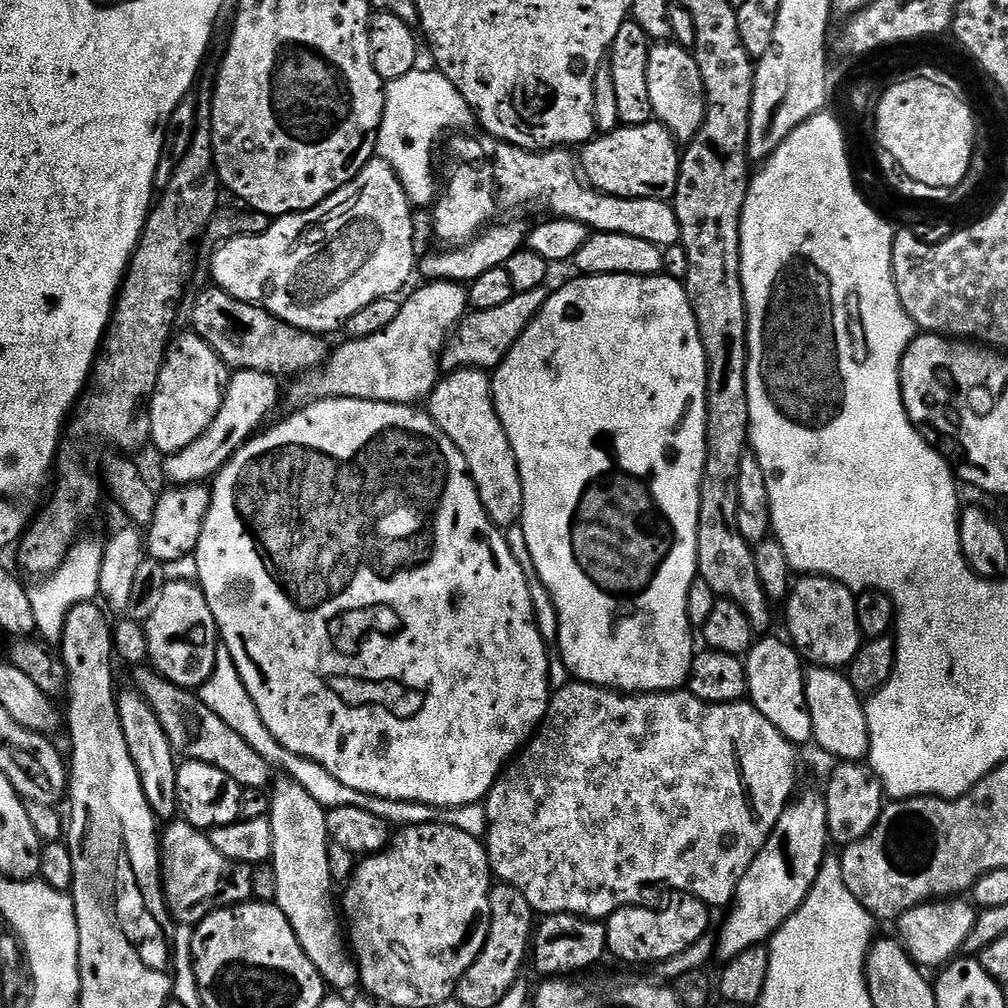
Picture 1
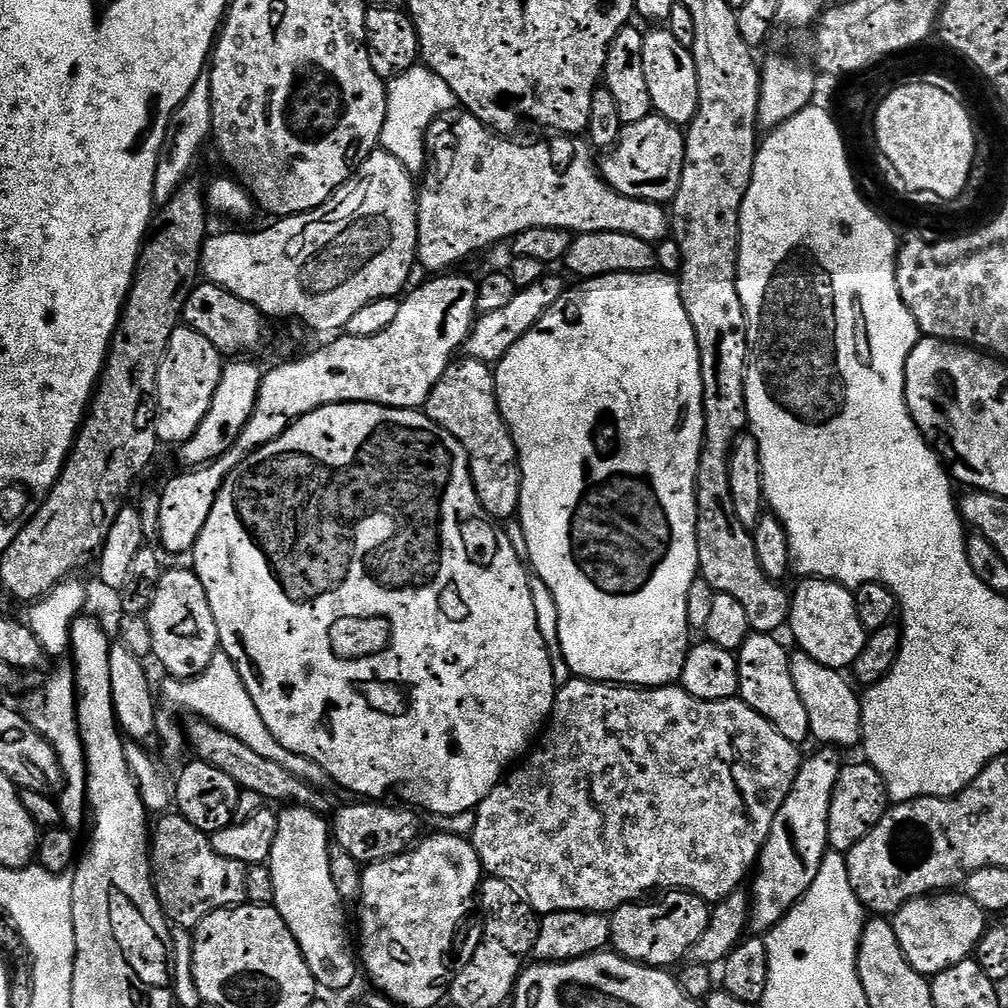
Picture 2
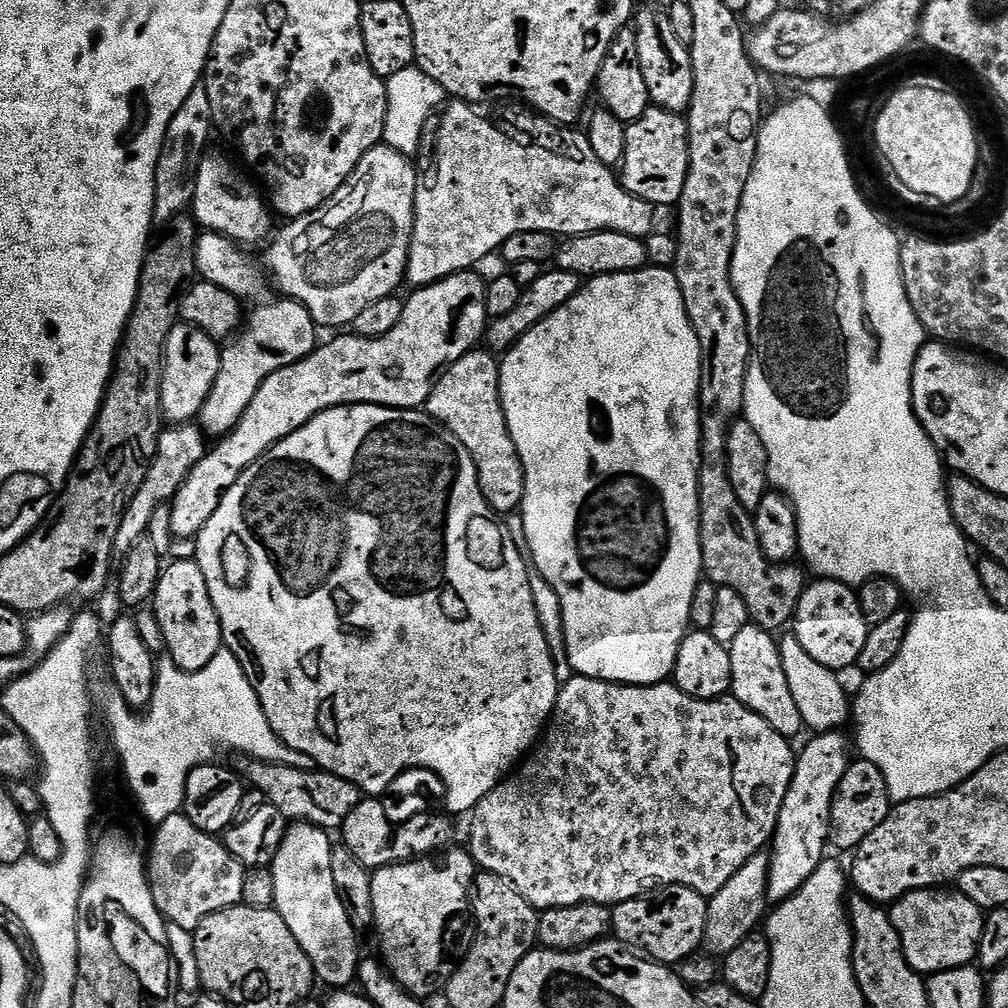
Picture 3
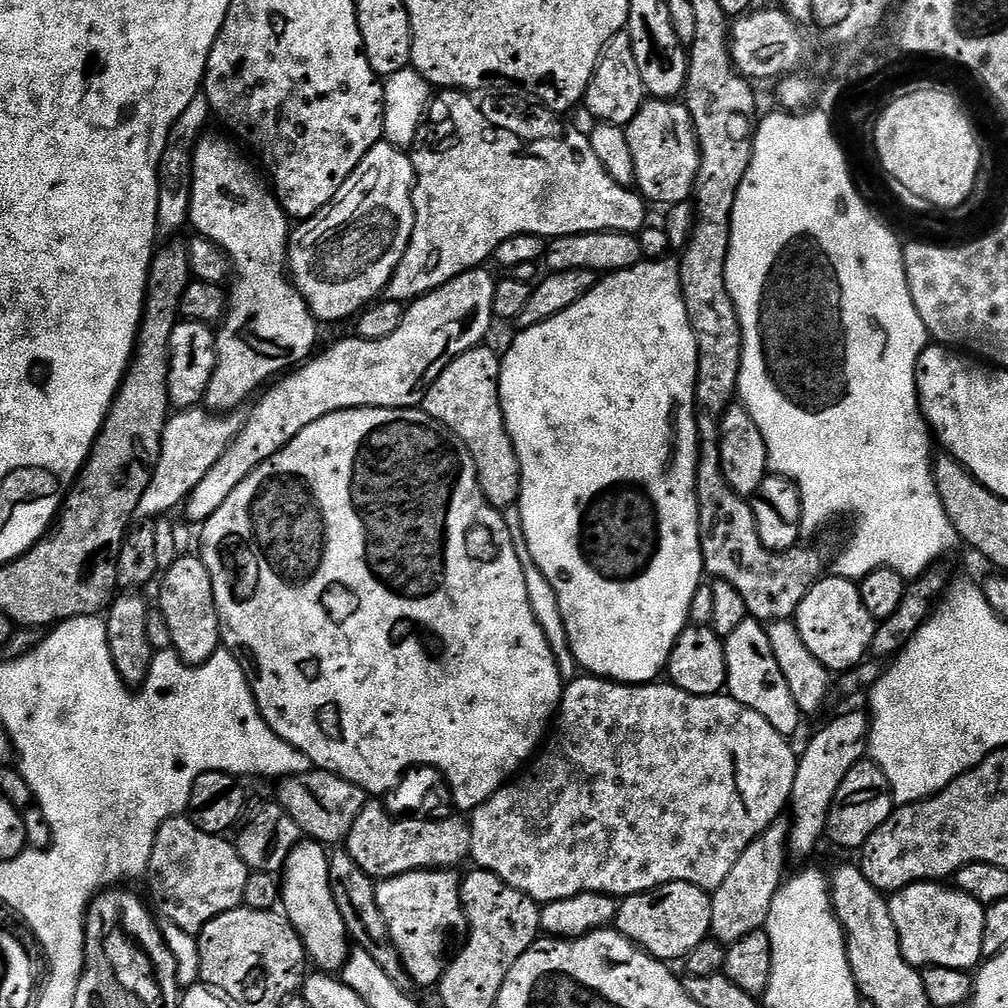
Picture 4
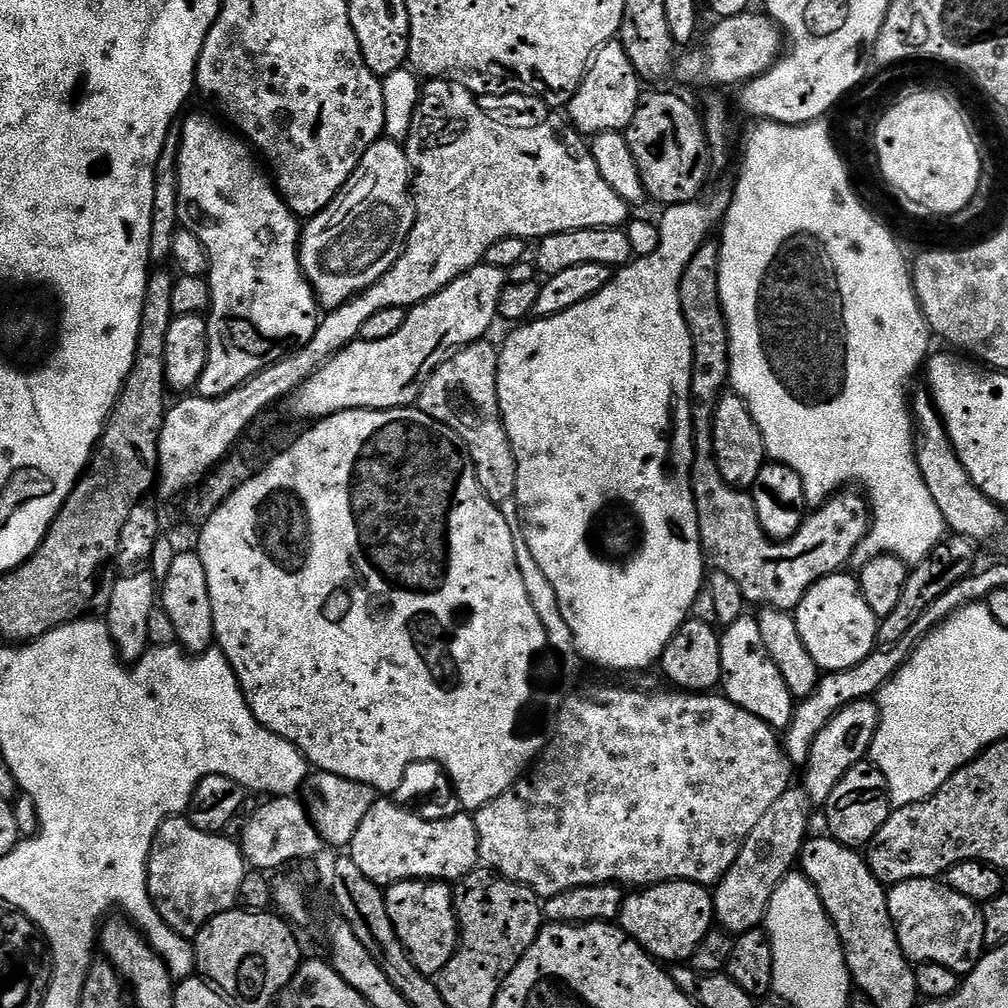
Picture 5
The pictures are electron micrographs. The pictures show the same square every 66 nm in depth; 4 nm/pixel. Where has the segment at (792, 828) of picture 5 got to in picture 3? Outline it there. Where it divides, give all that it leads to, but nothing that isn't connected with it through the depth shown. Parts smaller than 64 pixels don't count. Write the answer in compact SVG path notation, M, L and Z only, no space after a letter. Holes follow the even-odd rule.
M767 851L759 852L718 894L714 894L708 900L708 913L706 914L706 930L704 931L703 947L711 955L722 958L730 954L748 936L761 927L766 913L769 911L768 902L768 872L771 870L771 859ZM765 911L765 912L764 912ZM761 919L761 920L760 920Z

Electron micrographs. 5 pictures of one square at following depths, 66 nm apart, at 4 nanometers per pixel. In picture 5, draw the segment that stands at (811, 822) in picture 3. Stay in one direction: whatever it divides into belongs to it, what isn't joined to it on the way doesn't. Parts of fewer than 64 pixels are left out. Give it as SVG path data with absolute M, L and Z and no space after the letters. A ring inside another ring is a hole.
M871 699L859 700L834 714L826 726L822 726L822 734L814 738L814 746L808 751L808 763L803 765L804 781L802 787L813 805L822 806L830 798L834 786L842 782L842 774L850 770L860 760L869 755L872 739L878 730L880 709Z

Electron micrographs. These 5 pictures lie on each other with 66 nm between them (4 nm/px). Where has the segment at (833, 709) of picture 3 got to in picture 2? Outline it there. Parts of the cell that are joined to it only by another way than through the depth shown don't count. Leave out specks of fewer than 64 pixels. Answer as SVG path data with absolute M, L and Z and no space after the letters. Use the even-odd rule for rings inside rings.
M793 651L791 658L794 686L798 686L798 694L802 694L802 706L806 706L806 714L810 717L811 739L817 740L817 745L831 746L836 750L852 748L855 744L857 747L861 743L864 731L860 709L861 697L858 692L856 696L857 689L853 681L843 671L822 666L822 662L814 662L814 658L810 658L810 654L805 652Z

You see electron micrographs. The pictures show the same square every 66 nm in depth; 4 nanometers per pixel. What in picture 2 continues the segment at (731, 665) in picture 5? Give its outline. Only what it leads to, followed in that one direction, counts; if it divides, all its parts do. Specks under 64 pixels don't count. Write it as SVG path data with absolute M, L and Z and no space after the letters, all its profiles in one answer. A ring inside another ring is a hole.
M753 632L746 638L746 642L738 653L740 661L739 699L758 714L762 714L762 718L766 718L766 722L770 722L774 730L782 734L782 738L786 738L791 744L804 746L804 743L809 743L812 734L810 717L806 714L806 706L802 706L802 694L798 694L798 686L794 686L789 649L784 649L776 639L775 635L766 632Z

